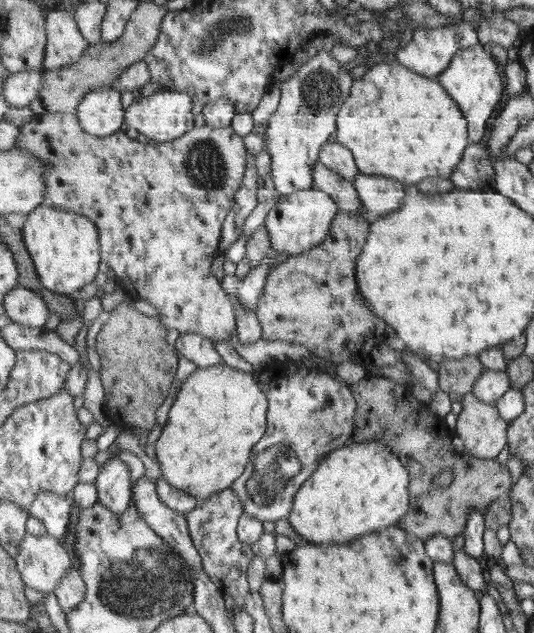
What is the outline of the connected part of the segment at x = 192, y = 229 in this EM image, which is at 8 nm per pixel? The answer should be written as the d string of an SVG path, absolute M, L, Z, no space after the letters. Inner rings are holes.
M52 113L35 116L35 119L28 125L23 125L17 139L16 147L36 156L44 162L44 179L47 201L56 209L74 212L91 218L95 222L100 235L102 245L102 262L108 266L118 276L119 283L132 283L133 289L143 301L153 305L160 319L168 330L176 329L182 335L187 333L201 333L214 343L217 341L229 341L233 337L233 331L238 329L236 311L231 296L225 292L222 281L213 275L213 261L221 251L220 243L223 233L223 222L234 209L237 201L237 194L243 185L245 173L248 171L248 153L243 143L243 137L238 135L232 127L222 129L212 129L208 126L197 127L188 132L182 139L165 143L146 144L137 141L134 133L130 130L122 131L108 137L96 137L86 133L80 125L77 114L72 113Z

